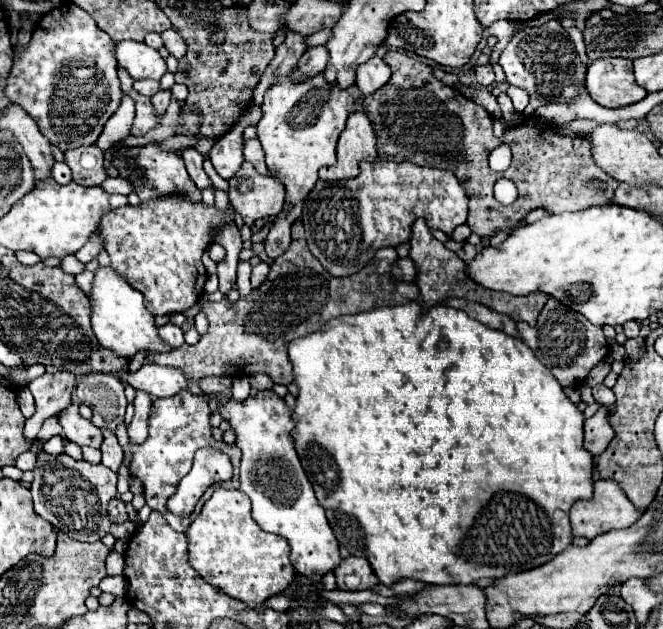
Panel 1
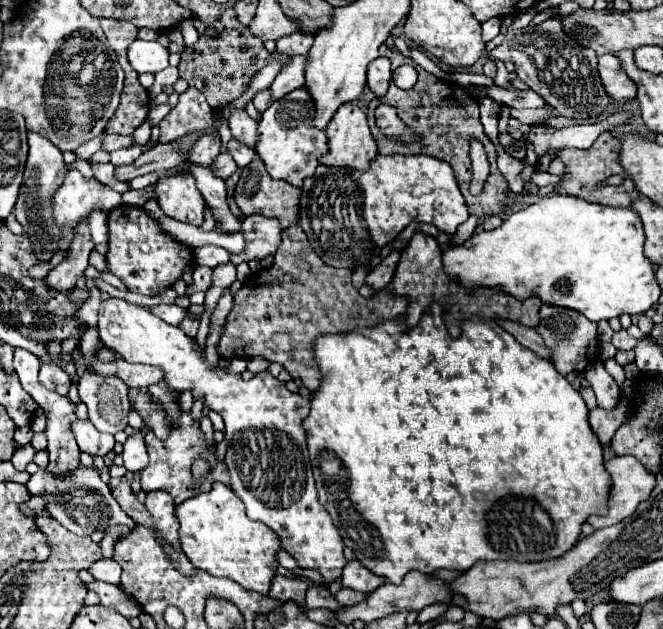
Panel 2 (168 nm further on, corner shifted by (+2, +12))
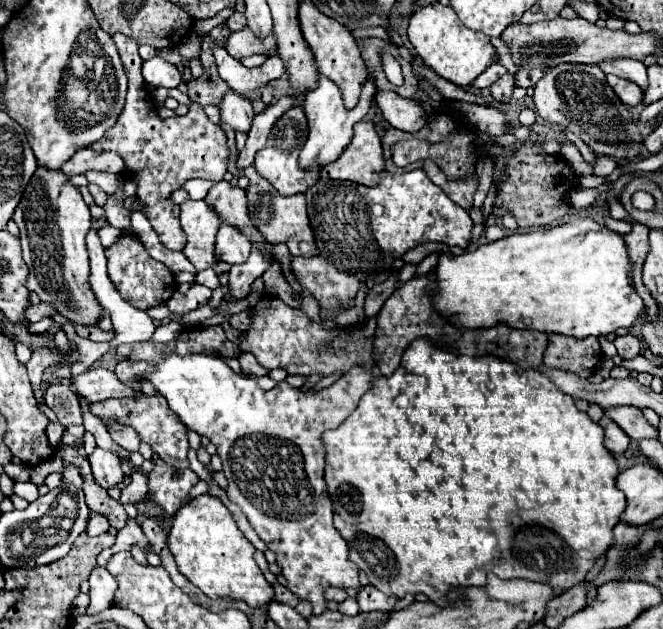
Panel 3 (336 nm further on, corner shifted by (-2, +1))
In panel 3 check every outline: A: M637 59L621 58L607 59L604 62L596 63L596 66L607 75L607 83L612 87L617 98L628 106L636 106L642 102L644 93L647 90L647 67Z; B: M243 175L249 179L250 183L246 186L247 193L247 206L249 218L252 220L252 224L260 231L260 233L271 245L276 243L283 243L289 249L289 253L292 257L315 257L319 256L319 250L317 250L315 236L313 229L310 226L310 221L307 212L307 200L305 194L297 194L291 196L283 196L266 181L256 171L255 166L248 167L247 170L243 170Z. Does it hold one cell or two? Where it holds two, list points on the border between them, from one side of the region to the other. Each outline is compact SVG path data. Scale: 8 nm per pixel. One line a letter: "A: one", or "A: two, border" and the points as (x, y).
A: two, border (607, 75), (610, 73), (627, 78), (643, 89)
B: one

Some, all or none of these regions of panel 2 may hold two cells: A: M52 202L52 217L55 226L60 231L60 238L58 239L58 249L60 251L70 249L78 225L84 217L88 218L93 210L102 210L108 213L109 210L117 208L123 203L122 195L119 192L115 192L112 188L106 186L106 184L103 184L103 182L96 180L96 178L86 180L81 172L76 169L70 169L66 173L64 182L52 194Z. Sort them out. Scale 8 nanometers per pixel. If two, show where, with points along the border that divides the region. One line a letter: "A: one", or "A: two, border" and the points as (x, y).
A: one

